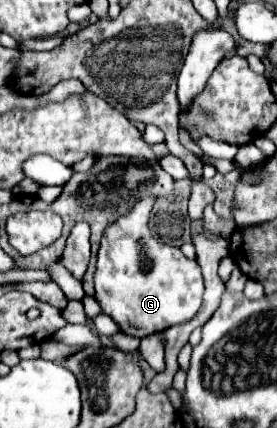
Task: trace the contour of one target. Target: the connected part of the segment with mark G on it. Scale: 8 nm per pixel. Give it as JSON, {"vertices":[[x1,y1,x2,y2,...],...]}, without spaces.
{"vertices":[[154,199,138,201,138,207,104,231,98,251,98,269,94,273,94,297,102,311,116,321,122,333,140,339,190,321,200,309,204,293,200,265,184,257,178,247,154,241,148,229,152,205]]}

